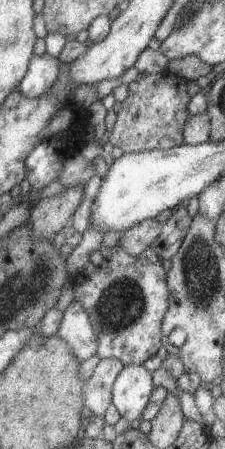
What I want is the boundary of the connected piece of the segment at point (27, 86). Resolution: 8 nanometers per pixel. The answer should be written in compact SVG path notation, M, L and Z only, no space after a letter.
M48 53L34 55L29 62L28 70L20 81L18 88L28 98L45 95L45 92L57 81L60 63L58 57Z

